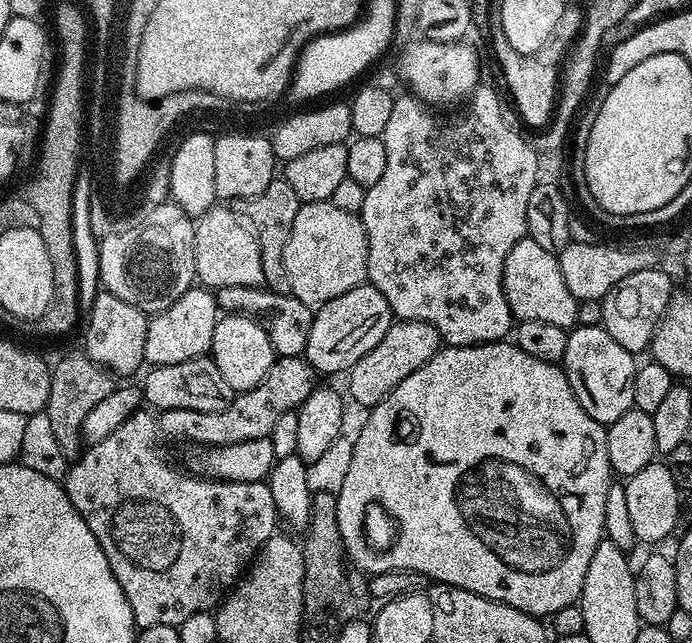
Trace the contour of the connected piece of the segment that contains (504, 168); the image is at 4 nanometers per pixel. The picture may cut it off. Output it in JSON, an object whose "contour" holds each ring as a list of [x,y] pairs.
{"contour":[[[477,87],[467,101],[465,110],[461,116],[453,120],[447,120],[444,116],[435,116],[435,111],[430,110],[429,105],[422,100],[417,100],[411,94],[396,96],[394,110],[390,113],[390,119],[383,134],[383,142],[386,146],[386,171],[374,186],[370,186],[364,194],[362,210],[359,218],[366,230],[366,242],[368,243],[368,278],[367,283],[373,284],[386,298],[393,317],[396,320],[417,320],[418,322],[430,322],[438,330],[441,341],[445,345],[461,348],[471,344],[494,344],[505,339],[504,336],[514,325],[514,317],[510,310],[510,302],[506,302],[506,294],[502,286],[502,266],[506,266],[506,254],[514,250],[518,241],[528,236],[528,223],[526,222],[526,206],[530,202],[530,190],[538,183],[536,176],[540,172],[541,157],[531,147],[527,139],[519,136],[508,125],[504,117],[504,108],[500,105],[500,96],[492,88]]]}

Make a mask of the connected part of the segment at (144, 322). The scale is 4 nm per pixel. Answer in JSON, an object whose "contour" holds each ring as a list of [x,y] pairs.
{"contour":[[[100,290],[87,313],[86,324],[87,320],[88,329],[84,332],[82,348],[91,360],[98,362],[117,377],[141,371],[149,317],[142,310],[138,310],[138,306],[130,306],[130,302],[122,302],[122,298],[116,298],[114,294]]]}

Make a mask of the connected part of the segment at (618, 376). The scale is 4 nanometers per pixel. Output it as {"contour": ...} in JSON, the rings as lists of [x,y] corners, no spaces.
{"contour":[[[579,325],[567,333],[562,367],[582,410],[605,426],[618,422],[634,404],[634,380],[638,369],[637,357],[628,352],[601,325]]]}

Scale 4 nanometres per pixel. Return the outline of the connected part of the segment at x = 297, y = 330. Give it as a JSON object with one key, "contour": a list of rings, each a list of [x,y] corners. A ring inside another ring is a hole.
{"contour":[[[226,286],[215,289],[214,295],[216,307],[221,313],[248,316],[258,322],[258,326],[266,330],[277,356],[303,357],[314,315],[314,309],[306,306],[306,302],[298,302],[298,298],[291,294],[271,292],[263,286]]]}

